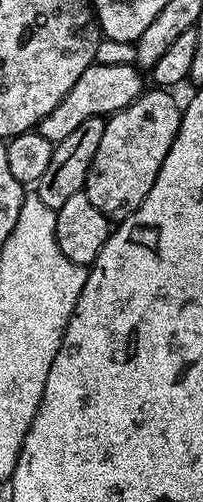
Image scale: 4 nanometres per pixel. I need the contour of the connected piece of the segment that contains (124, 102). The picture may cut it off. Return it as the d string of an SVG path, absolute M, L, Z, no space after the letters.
M92 63L81 77L77 77L77 85L69 89L66 97L40 121L38 130L51 143L60 143L81 121L89 121L89 117L110 117L117 114L121 109L125 109L135 99L138 99L145 90L145 84L141 76L140 68L126 63L125 65L101 65Z

